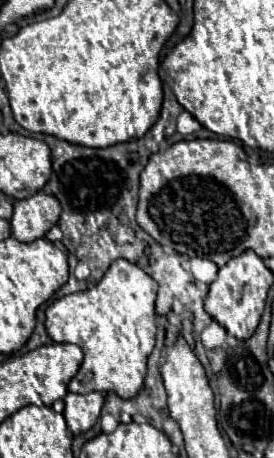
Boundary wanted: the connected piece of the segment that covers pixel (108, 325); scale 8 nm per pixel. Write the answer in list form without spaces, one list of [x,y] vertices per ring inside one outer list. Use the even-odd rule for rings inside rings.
[[[115,259],[103,279],[85,291],[65,295],[55,299],[45,315],[45,329],[49,337],[57,343],[75,343],[83,349],[85,359],[77,371],[77,375],[69,381],[71,393],[91,393],[91,391],[115,391],[123,399],[131,399],[139,393],[147,373],[147,357],[155,347],[155,297],[157,297],[157,283],[135,263],[127,259]]]

